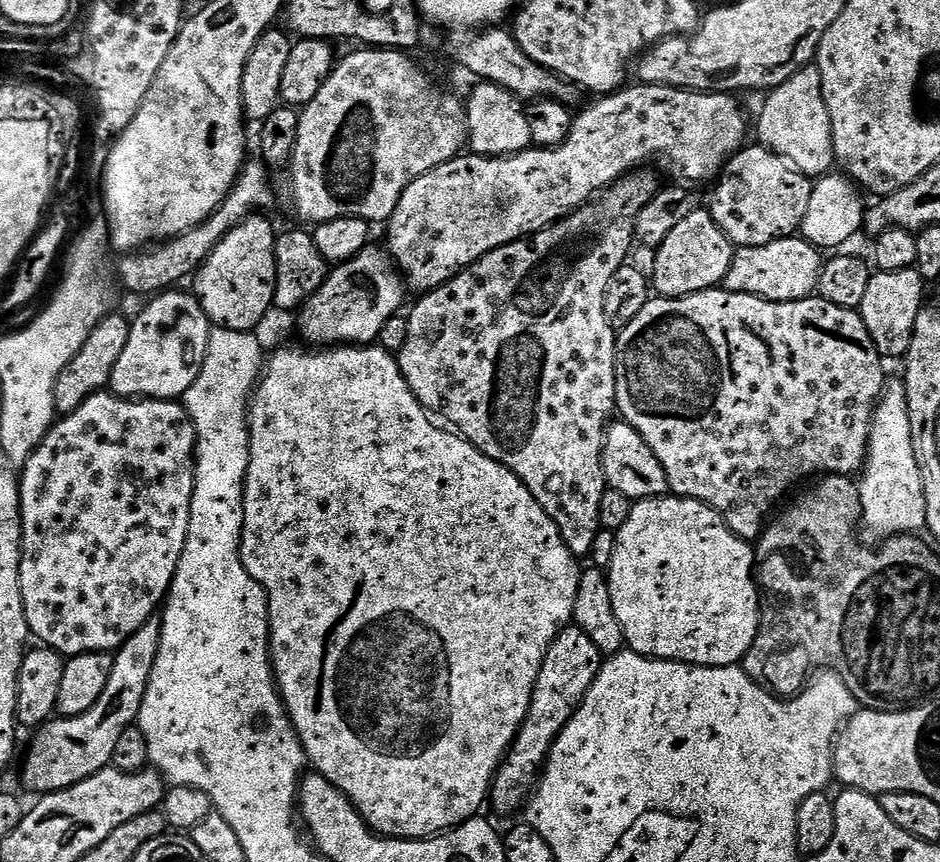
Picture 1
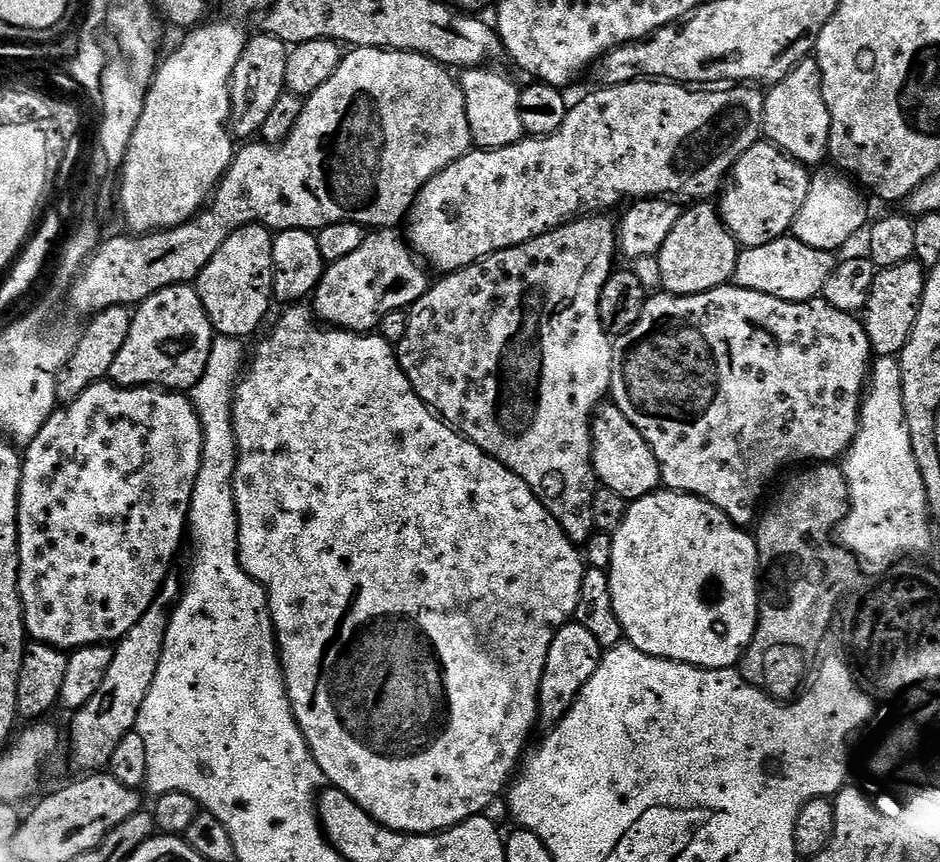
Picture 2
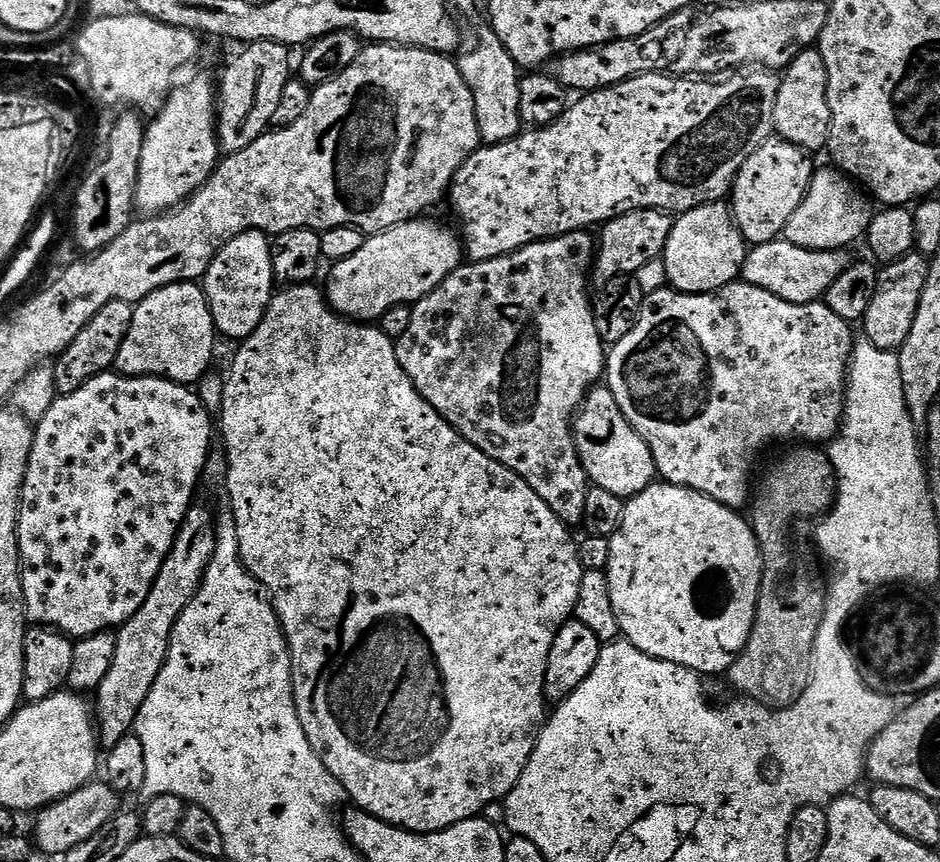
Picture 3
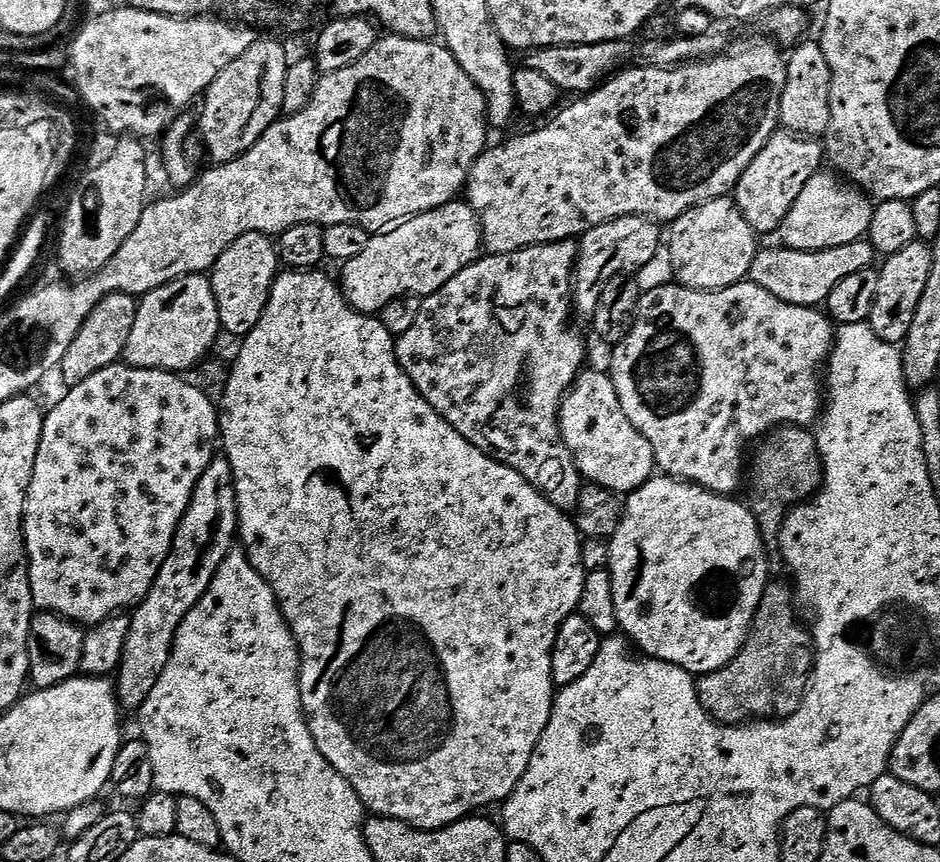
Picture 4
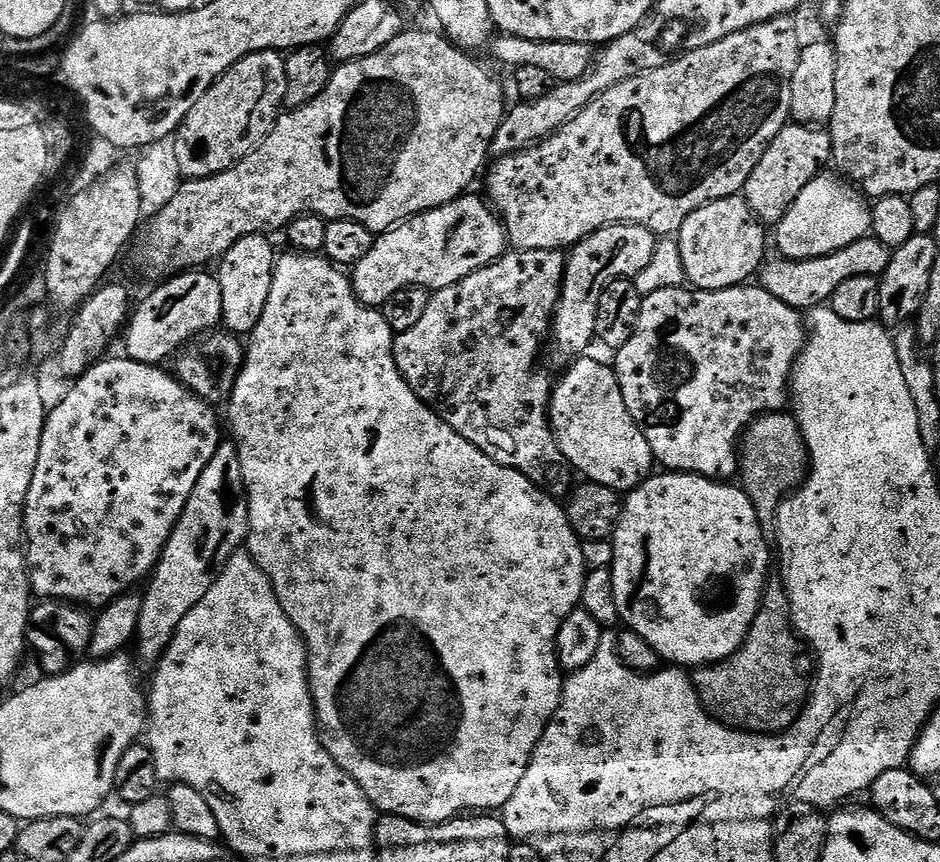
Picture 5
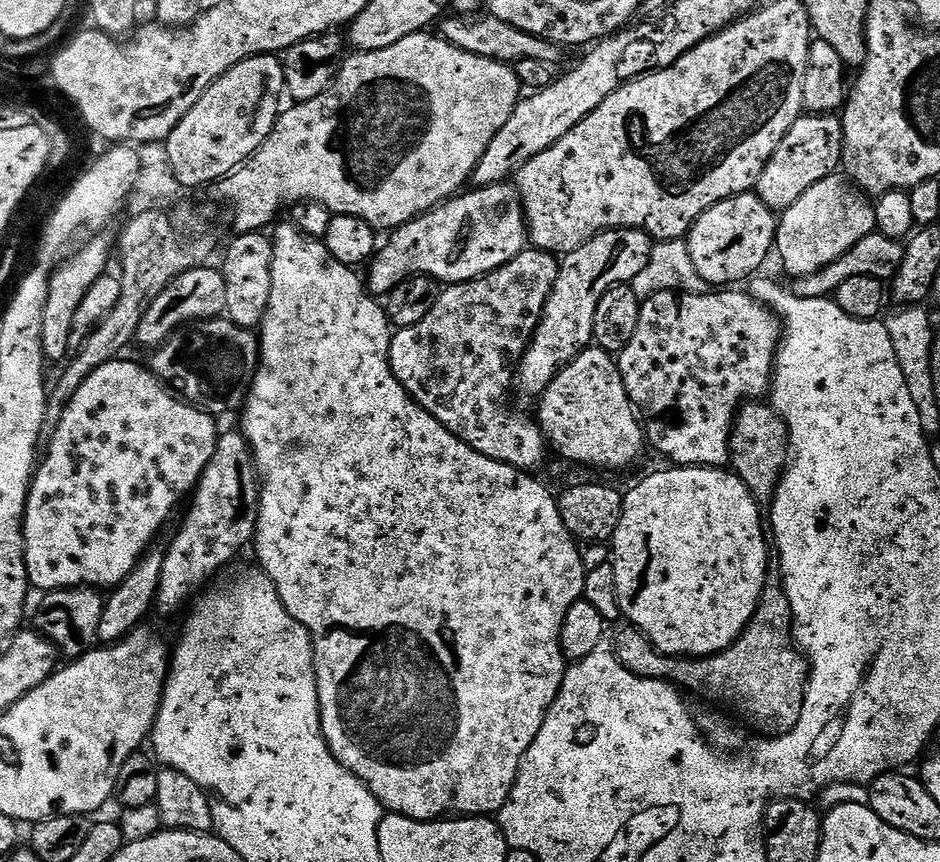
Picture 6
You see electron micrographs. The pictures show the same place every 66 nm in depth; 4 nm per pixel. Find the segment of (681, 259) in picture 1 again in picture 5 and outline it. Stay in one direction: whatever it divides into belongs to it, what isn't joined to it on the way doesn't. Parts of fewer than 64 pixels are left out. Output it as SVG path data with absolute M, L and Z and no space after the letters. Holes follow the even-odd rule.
M743 195L712 200L694 210L694 214L682 222L678 233L685 281L702 292L726 290L749 283L766 260L764 247L767 244L769 247L770 240L764 237L764 232L765 225L750 210Z

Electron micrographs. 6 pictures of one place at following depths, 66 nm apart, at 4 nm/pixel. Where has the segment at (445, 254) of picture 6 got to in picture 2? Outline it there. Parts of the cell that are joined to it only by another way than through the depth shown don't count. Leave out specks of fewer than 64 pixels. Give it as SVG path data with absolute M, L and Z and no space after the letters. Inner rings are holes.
M396 228L369 231L354 254L325 267L310 297L310 307L321 324L342 328L346 332L368 334L379 329L386 314L399 308L411 308L414 301L428 292L430 272L425 261L412 251L407 239L398 233Z

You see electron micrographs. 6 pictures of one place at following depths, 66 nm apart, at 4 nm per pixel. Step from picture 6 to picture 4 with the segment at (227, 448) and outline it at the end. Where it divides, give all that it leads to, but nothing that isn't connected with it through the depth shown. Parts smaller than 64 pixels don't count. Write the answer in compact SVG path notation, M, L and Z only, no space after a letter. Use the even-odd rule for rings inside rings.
M220 454L212 459L210 466L206 466L202 478L198 478L190 506L174 534L170 554L166 554L166 562L162 562L162 570L158 570L158 578L154 578L154 586L150 586L150 594L146 594L143 602L137 604L131 613L126 650L122 650L122 662L114 676L116 699L125 713L139 713L146 698L150 698L150 690L154 690L158 678L162 678L166 662L170 662L178 626L182 626L186 614L194 610L202 594L210 590L214 574L222 566L226 554L232 552L239 527L232 467L228 457Z

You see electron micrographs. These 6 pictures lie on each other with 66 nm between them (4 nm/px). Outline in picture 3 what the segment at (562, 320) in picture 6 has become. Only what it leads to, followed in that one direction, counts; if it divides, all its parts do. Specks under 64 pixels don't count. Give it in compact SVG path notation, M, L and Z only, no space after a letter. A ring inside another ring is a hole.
M643 208L614 217L603 225L598 232L598 247L590 273L593 285L602 286L610 282L610 278L619 276L635 276L646 262L661 259L664 247L670 238L673 217L667 212L659 212L657 208Z

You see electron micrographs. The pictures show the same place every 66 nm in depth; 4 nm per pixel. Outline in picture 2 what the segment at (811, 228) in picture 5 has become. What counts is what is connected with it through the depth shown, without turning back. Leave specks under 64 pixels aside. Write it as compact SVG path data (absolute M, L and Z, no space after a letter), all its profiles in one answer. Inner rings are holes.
M831 171L815 173L812 176L806 202L802 202L802 210L798 210L792 223L791 235L814 250L835 253L836 248L850 243L860 231L861 235L869 220L868 208L864 205L865 193L845 173Z

